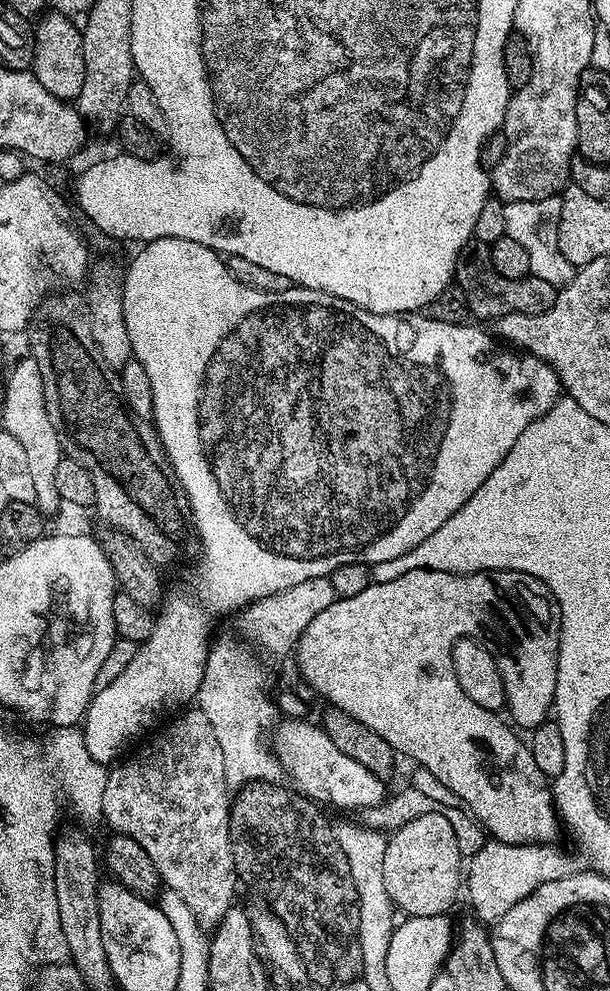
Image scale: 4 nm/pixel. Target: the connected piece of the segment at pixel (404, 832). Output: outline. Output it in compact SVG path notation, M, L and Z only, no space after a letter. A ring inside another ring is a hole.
M445 813L422 814L393 831L387 841L382 878L393 905L408 916L432 917L449 913L462 890L464 857Z

